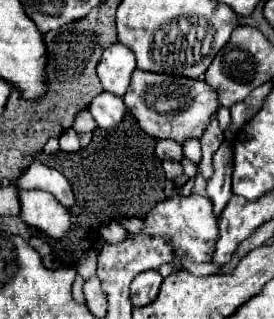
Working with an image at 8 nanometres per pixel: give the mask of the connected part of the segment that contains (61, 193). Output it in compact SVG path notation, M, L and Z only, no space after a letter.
M34 162L28 166L28 170L18 178L16 186L20 190L46 190L52 196L56 196L56 200L70 208L74 204L74 194L70 188L70 182L64 178L64 174L60 174L54 168L48 168L40 162Z

